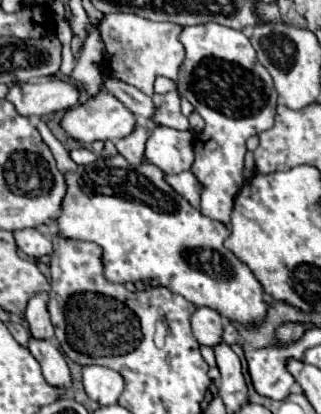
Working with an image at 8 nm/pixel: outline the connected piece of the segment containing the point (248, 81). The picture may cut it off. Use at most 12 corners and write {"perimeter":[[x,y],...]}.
{"perimeter":[[181,32],[177,88],[205,120],[193,176],[203,216],[229,224],[249,136],[277,92],[249,38]]}

